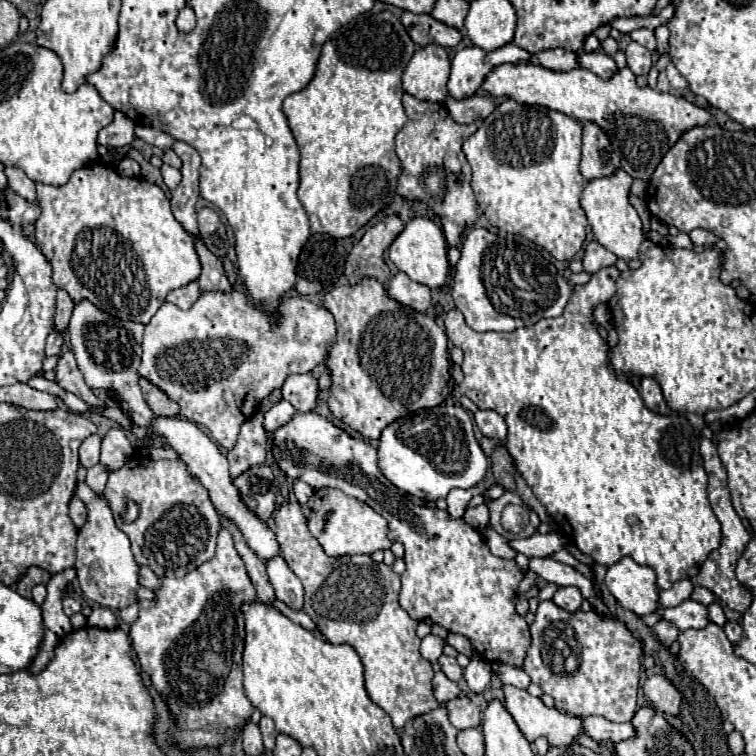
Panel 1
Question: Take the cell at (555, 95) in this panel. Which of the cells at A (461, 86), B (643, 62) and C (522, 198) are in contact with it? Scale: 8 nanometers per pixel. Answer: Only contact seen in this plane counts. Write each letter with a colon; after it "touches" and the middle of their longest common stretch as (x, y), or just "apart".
A: touches (501, 64)
B: touches (630, 70)
C: touches (544, 106)

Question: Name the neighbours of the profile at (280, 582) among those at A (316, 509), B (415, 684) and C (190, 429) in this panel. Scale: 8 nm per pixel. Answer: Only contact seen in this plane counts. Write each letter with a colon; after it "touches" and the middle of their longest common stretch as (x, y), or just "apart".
A: apart
B: touches (297, 577)
C: touches (273, 558)

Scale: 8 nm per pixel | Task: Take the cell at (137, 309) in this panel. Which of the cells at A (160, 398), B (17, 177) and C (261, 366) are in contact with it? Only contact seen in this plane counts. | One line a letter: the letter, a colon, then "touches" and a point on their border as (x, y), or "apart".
A: apart
B: touches (37, 193)
C: touches (154, 313)

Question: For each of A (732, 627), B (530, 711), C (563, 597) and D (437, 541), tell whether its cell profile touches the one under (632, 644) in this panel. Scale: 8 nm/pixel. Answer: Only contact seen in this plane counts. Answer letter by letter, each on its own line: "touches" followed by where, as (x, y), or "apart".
A: apart
B: touches (567, 713)
C: touches (563, 608)
D: touches (528, 647)

